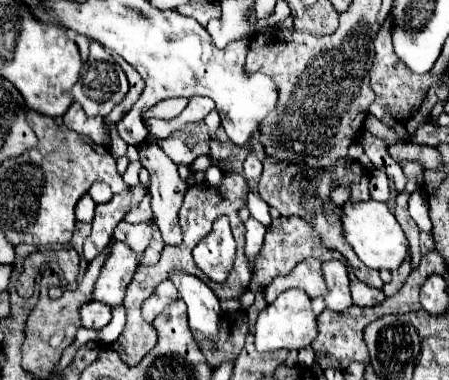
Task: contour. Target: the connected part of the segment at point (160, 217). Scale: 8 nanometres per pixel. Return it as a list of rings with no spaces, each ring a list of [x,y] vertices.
[[[146,139],[144,143],[136,145],[136,149],[138,149],[142,167],[150,173],[150,195],[152,195],[152,213],[154,213],[152,221],[158,227],[158,231],[162,233],[164,245],[180,245],[182,231],[180,231],[180,223],[178,223],[178,211],[180,211],[180,203],[184,199],[184,193],[188,191],[188,185],[178,175],[178,165],[154,141]]]

